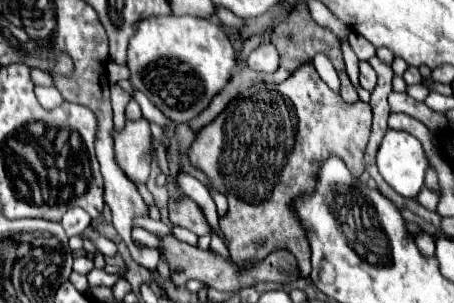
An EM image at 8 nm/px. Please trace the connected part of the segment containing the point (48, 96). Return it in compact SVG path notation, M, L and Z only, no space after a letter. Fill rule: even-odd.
M37 86L34 89L35 96L39 100L39 104L45 108L45 110L53 110L57 106L61 106L64 99L57 88L45 88L45 86Z

